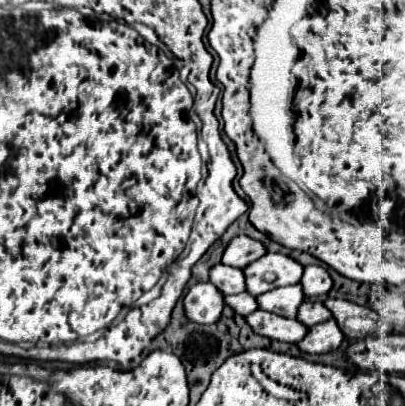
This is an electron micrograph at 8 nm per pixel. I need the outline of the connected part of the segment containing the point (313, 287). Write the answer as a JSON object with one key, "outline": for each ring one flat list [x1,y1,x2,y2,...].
{"outline":[[312,265,312,267,304,267,300,285,302,285,306,297,316,297,316,295,324,295,330,291,332,279,326,273,326,269]]}

